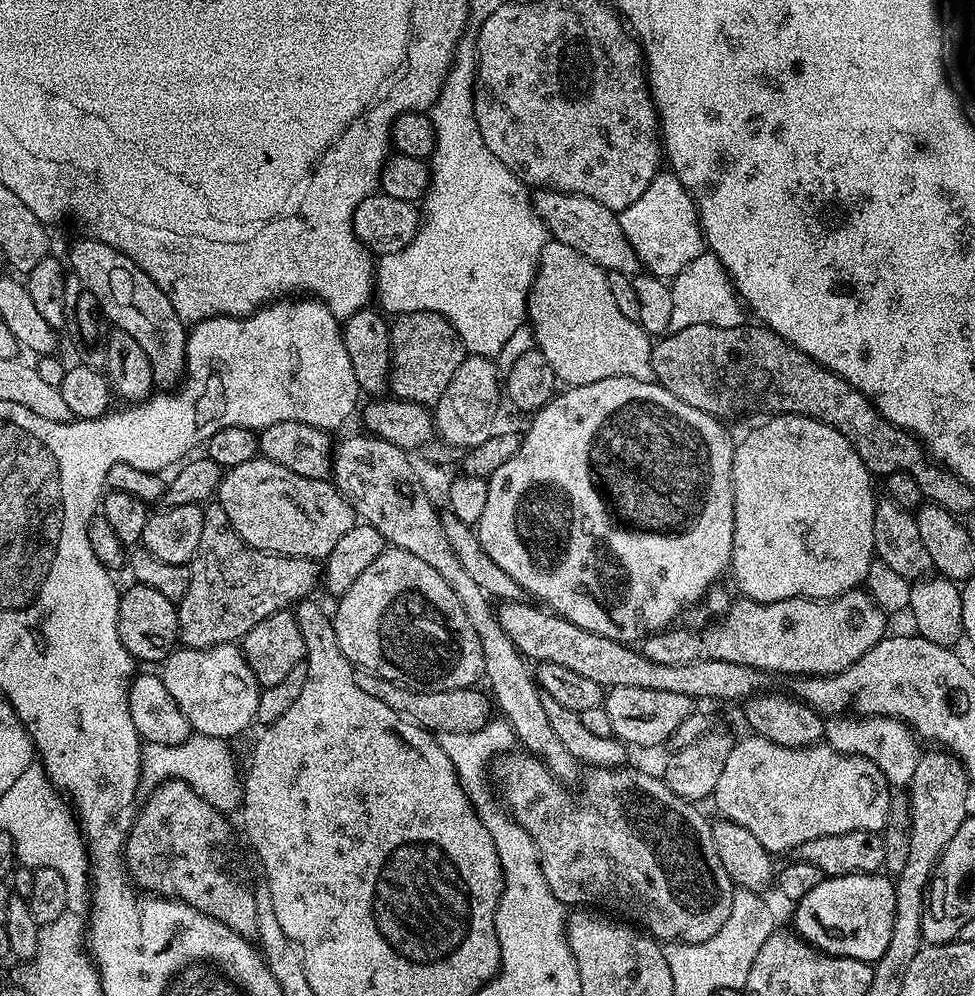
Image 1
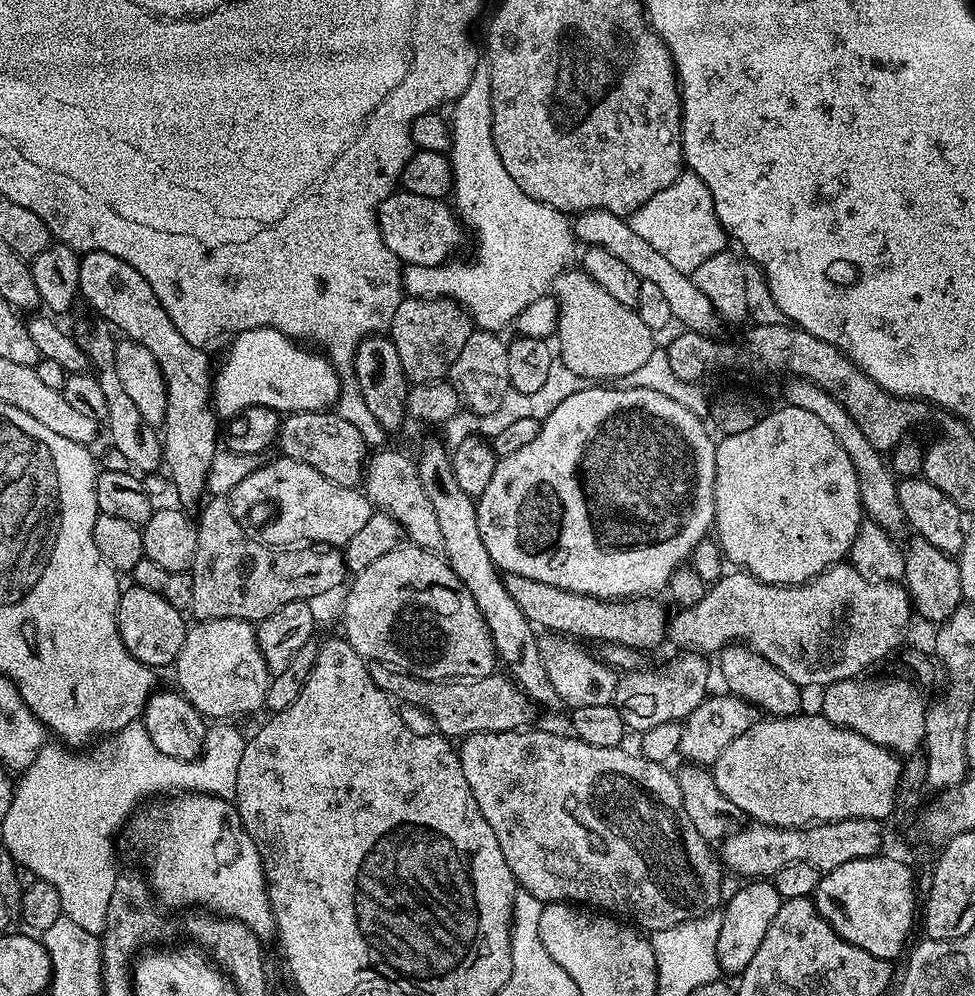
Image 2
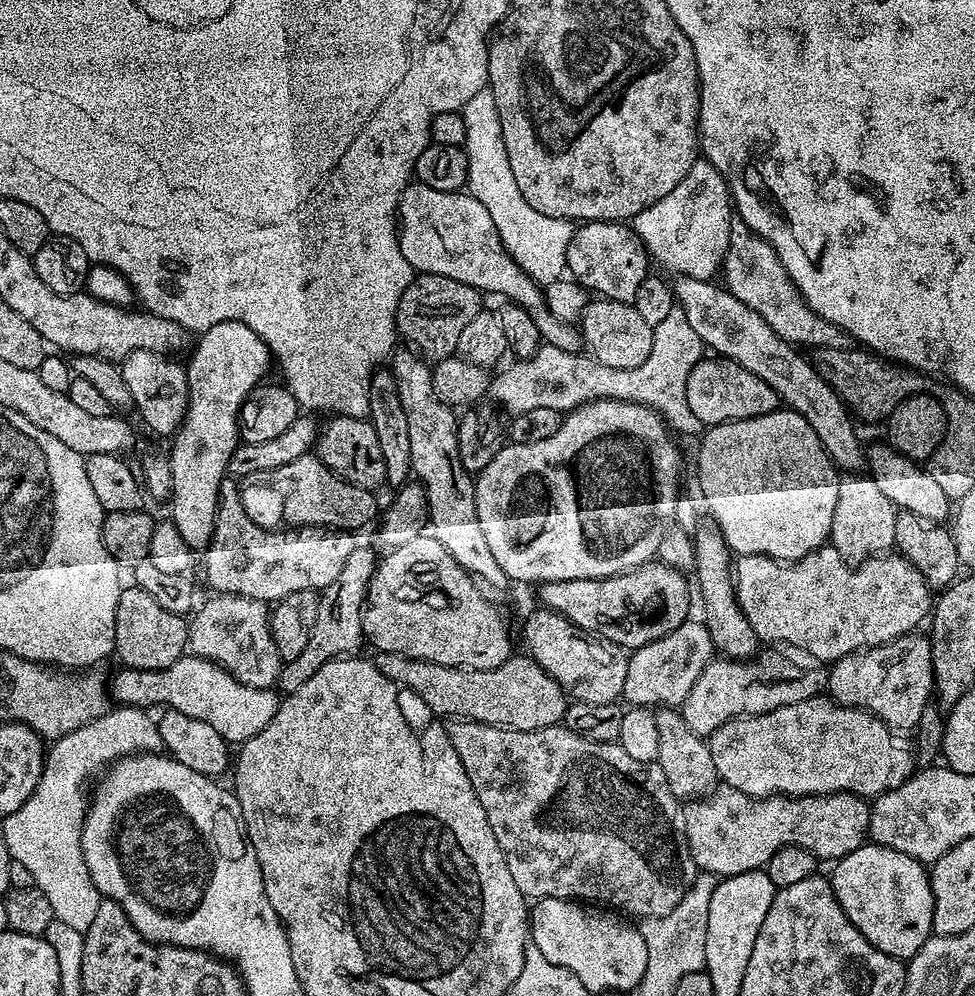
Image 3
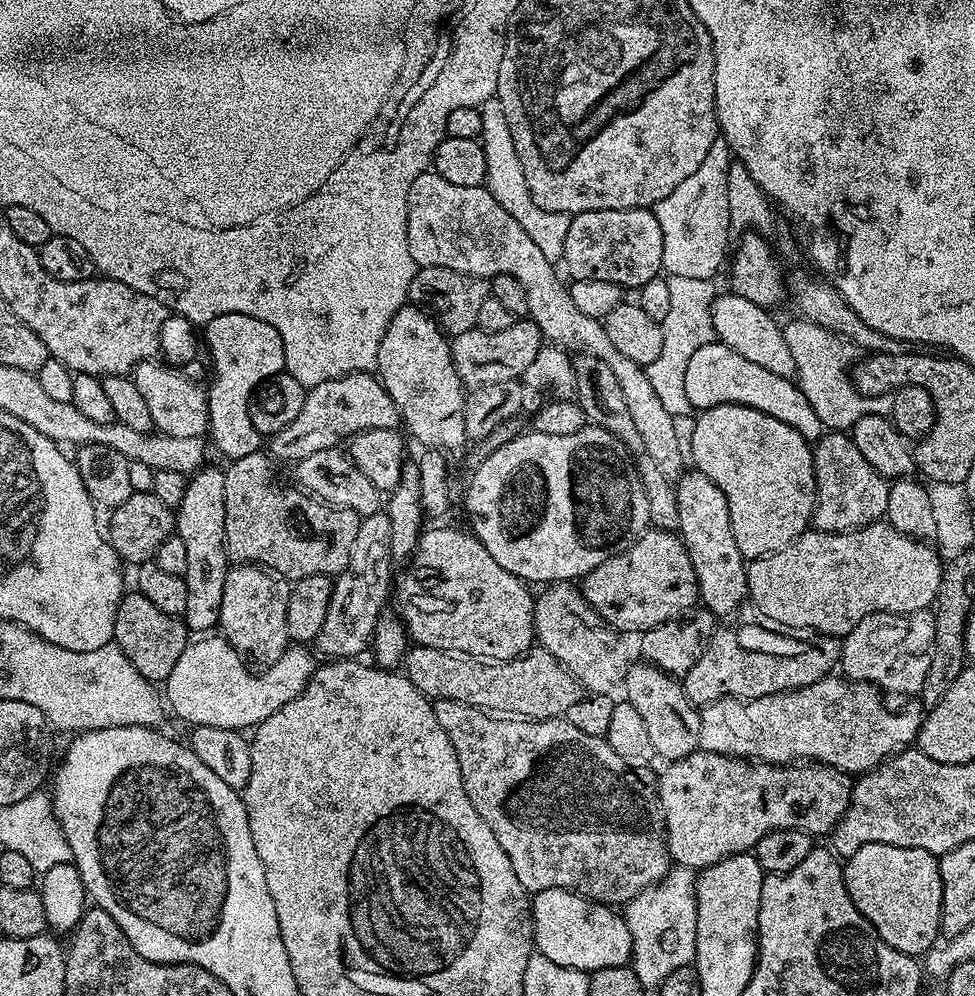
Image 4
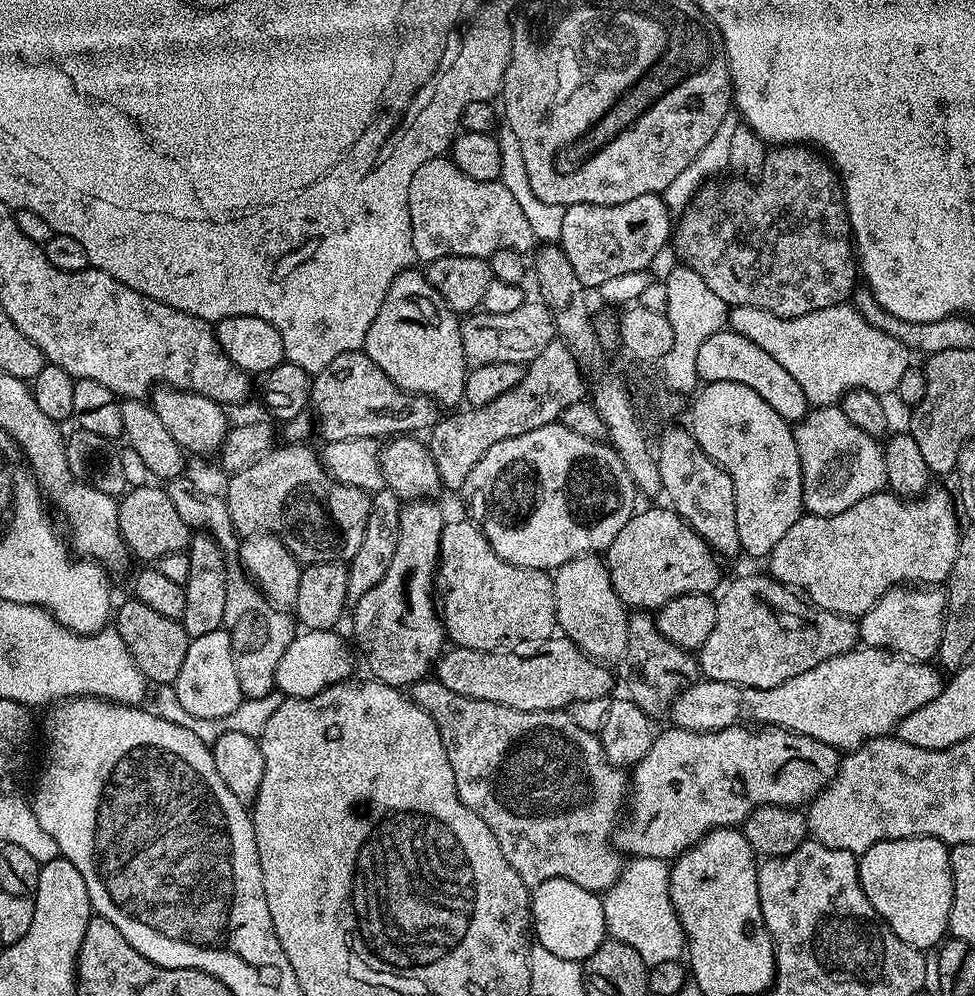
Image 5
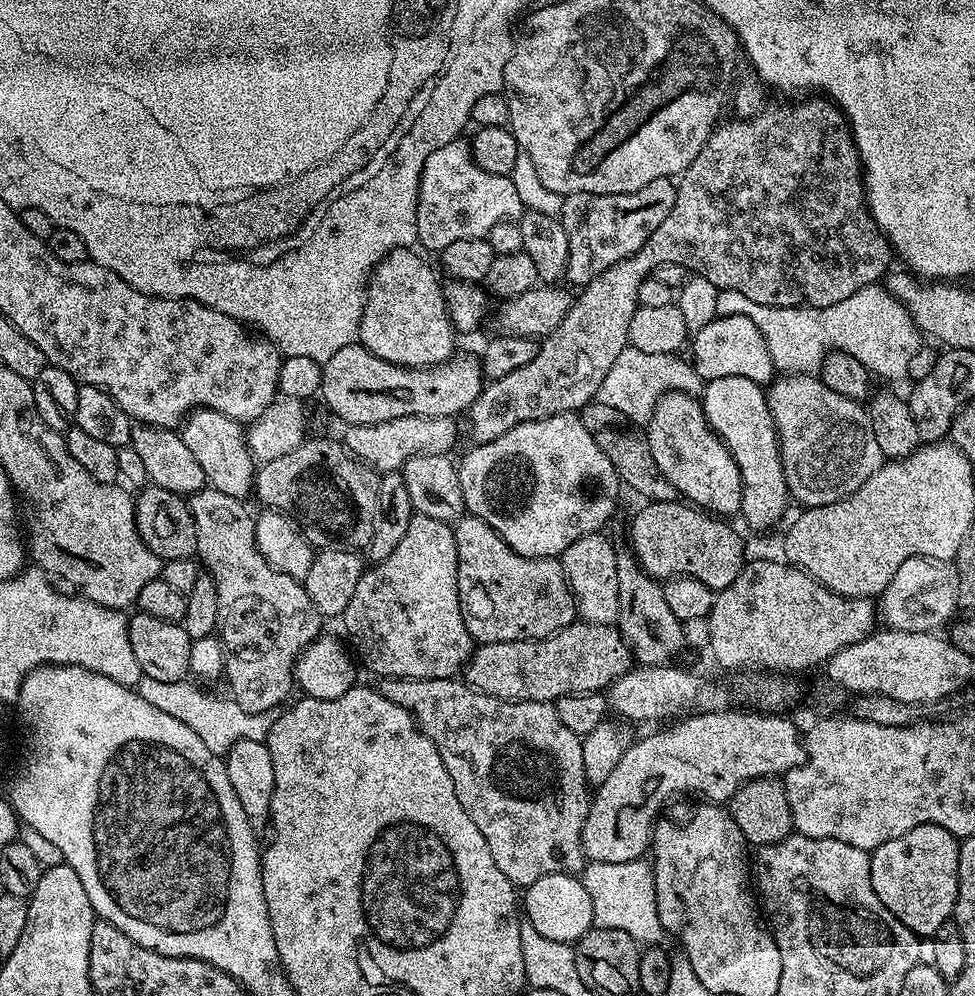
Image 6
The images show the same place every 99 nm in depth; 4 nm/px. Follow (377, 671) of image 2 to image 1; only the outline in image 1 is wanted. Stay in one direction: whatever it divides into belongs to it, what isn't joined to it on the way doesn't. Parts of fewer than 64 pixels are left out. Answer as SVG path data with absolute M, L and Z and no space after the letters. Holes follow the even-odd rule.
M363 670L357 671L356 681L358 686L362 686L362 690L366 690L366 694L370 694L373 698L378 698L378 702L386 702L386 706L390 706L390 710L394 710L399 716L405 717L417 724L420 728L427 728L433 734L442 732L453 732L454 734L462 734L463 732L473 732L488 723L490 713L488 713L488 704L490 708L490 700L487 695L484 696L479 692L479 687L459 688L458 690L438 690L437 692L423 692L422 690L414 690L413 688L402 688L399 684L390 682L386 678L382 678L373 672Z

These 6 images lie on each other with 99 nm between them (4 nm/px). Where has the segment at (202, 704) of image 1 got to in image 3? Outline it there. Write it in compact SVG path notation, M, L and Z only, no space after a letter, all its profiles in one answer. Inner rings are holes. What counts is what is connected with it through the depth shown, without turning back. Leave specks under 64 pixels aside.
M229 592L209 597L204 608L203 604L197 607L191 617L187 651L204 660L212 660L246 686L272 688L280 679L282 661L278 646L274 646L269 605Z

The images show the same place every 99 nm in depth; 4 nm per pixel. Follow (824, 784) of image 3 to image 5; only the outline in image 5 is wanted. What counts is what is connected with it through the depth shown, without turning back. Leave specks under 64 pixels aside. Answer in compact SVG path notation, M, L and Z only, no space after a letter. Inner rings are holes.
M857 646L850 652L843 652L829 660L818 662L818 666L814 666L814 670L806 670L806 674L798 674L798 678L790 678L786 682L782 682L773 688L739 688L737 684L730 682L718 682L717 680L709 680L701 678L695 684L691 684L689 688L684 689L670 705L671 723L677 728L685 728L691 732L717 732L723 728L735 728L741 722L748 726L771 726L773 728L785 728L791 732L798 734L806 734L810 738L814 738L818 742L826 742L832 748L837 750L855 750L865 742L874 740L878 736L887 736L899 725L902 718L906 718L906 714L914 714L914 710L918 710L918 706L926 706L926 702L930 702L934 698L938 698L938 694L943 690L945 681L940 680L942 675L939 667L933 666L928 662L918 660L910 660L907 656L893 654L886 648L870 648L867 646Z

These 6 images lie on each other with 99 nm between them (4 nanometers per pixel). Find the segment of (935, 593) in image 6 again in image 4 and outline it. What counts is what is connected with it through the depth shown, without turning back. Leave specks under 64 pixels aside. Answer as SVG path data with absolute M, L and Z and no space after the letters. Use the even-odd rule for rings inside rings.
M931 611L875 612L858 622L843 637L839 667L850 680L875 684L881 693L897 692L912 698L924 685L926 670L936 648L936 618Z

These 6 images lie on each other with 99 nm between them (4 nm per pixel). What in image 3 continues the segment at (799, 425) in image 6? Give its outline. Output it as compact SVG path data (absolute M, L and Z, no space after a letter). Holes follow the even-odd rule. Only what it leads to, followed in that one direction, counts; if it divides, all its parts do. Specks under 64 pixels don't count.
M860 474L845 475L838 486L838 506L834 506L831 547L838 550L840 559L849 566L863 564L877 554L887 553L896 543L894 526L897 515L896 505L878 490L878 486L874 486L872 479Z

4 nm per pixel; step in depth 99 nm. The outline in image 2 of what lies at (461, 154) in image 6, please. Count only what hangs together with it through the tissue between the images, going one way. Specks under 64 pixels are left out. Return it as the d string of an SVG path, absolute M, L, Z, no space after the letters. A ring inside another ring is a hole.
M403 190L393 192L376 211L382 242L386 242L390 251L405 265L438 266L445 263L459 246L462 233L461 221L455 211L446 205L444 200L422 198L422 194L410 194Z

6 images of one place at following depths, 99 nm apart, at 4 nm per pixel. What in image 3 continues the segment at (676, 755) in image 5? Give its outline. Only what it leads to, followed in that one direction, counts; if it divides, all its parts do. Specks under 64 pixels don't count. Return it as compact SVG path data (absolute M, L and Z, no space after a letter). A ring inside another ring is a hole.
M717 786L707 796L691 801L682 815L686 842L697 869L723 878L767 869L770 858L783 848L810 850L820 862L838 861L869 839L871 813L869 801L852 792L757 798L742 794L742 790Z

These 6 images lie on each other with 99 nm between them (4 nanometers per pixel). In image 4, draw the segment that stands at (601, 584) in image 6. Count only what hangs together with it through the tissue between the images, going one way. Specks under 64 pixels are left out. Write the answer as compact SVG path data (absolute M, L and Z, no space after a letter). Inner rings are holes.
M553 582L535 597L535 643L545 648L566 669L581 688L592 694L608 694L612 687L623 685L630 657L623 635L588 605L583 591L572 582Z

